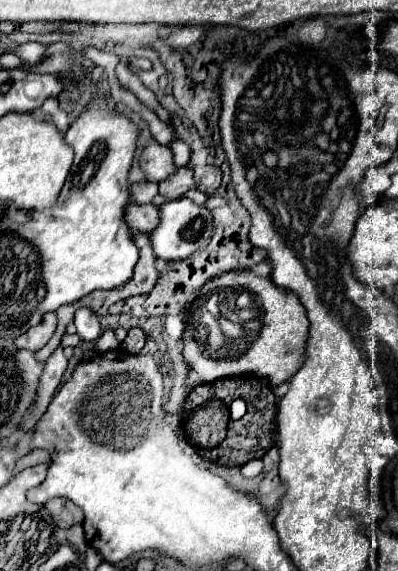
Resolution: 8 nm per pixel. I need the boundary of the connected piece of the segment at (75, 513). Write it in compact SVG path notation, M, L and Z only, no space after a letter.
M67 498L49 500L45 506L47 506L47 510L51 512L51 516L57 520L59 528L71 528L71 526L83 522L83 512L81 512L81 508L75 506L75 504L73 504L71 500L67 500Z

